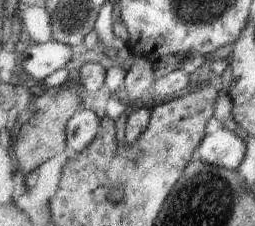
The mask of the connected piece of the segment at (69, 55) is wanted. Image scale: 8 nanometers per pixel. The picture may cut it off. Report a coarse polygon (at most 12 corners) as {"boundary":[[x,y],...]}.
{"boundary":[[52,41],[29,46],[19,66],[44,81],[69,67],[77,50]]}

